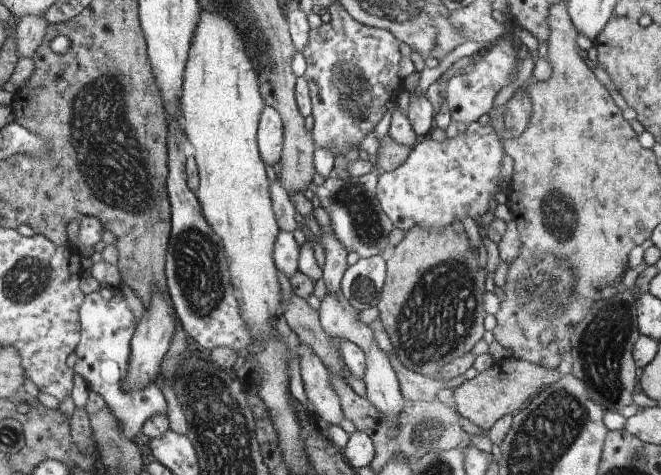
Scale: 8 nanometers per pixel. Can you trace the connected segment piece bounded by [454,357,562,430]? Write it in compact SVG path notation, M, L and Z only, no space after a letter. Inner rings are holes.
M512 357L494 362L488 370L478 373L473 379L466 380L454 389L454 398L458 413L468 418L483 430L488 430L504 415L515 414L529 399L536 395L544 386L554 384L562 373L556 369L546 370L528 360Z

